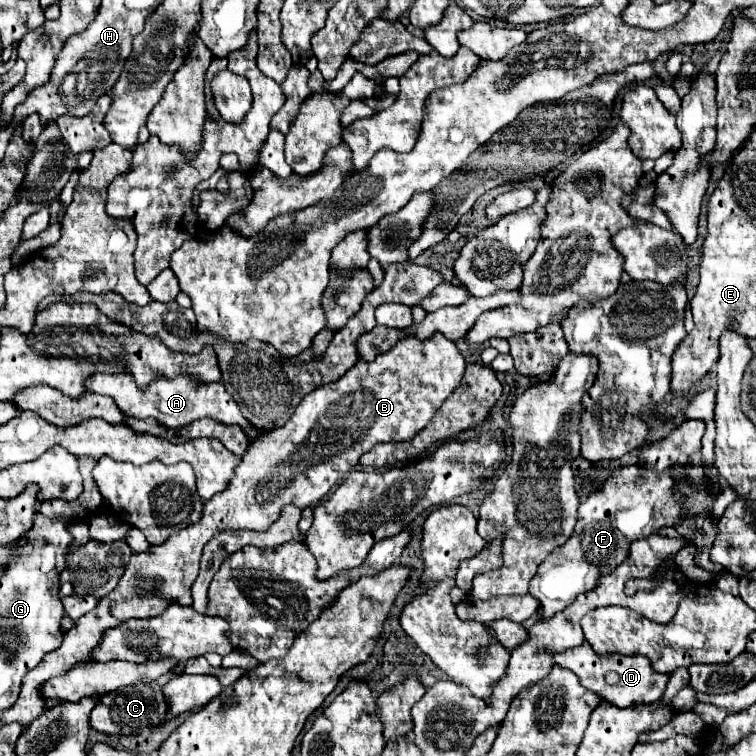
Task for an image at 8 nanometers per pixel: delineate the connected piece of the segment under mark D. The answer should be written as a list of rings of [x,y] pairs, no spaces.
[[[583,643],[583,647],[567,649],[555,655],[555,663],[571,669],[577,677],[579,683],[601,695],[607,703],[615,707],[629,707],[635,703],[657,703],[663,697],[663,691],[667,687],[669,675],[661,675],[651,667],[651,661],[645,655],[597,655],[591,651],[589,643]]]

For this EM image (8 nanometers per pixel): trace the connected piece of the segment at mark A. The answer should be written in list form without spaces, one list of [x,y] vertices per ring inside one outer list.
[[[117,373],[117,375],[91,375],[91,379],[87,379],[87,389],[91,393],[99,393],[99,395],[107,395],[113,397],[117,407],[129,415],[129,417],[137,417],[137,419],[147,419],[153,417],[159,423],[163,423],[165,427],[171,429],[179,429],[185,427],[189,423],[193,423],[195,419],[201,417],[211,417],[217,419],[221,423],[237,423],[245,429],[245,433],[249,435],[249,439],[257,439],[259,431],[255,431],[241,415],[237,403],[233,401],[233,397],[225,391],[223,383],[195,383],[191,377],[177,377],[177,379],[155,379],[155,383],[149,383],[147,389],[139,389],[135,385],[135,381],[131,379],[131,375],[127,373]]]

